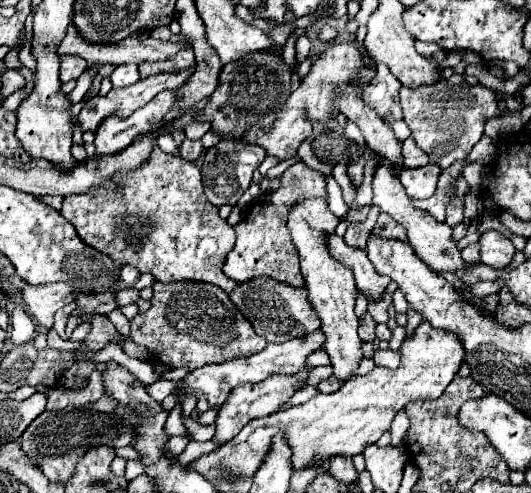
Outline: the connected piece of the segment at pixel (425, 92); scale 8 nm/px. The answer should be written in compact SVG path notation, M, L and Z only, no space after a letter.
M460 74L444 78L434 86L402 88L400 100L404 122L412 130L412 138L416 140L418 148L430 156L430 162L438 164L440 168L448 168L456 160L464 160L470 154L472 146L484 134L486 120L510 114L508 110L498 108L498 96L492 88L482 84L470 86Z

